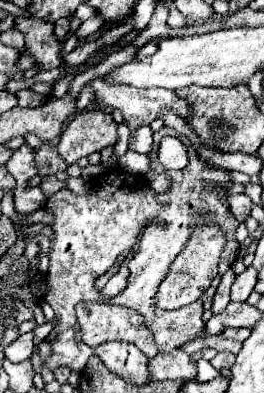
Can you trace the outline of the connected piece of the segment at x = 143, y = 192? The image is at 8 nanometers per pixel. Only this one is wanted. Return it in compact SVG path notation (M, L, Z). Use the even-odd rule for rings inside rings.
M163 127L161 131L153 133L153 149L149 157L151 157L149 169L167 175L171 181L165 193L155 193L147 185L147 181L143 181L143 177L131 175L123 169L115 169L109 171L109 175L97 177L93 183L99 183L99 187L91 185L83 195L77 195L69 189L61 189L47 199L45 209L49 209L55 215L55 223L51 225L55 241L49 257L49 273L45 275L49 289L43 299L53 307L57 317L57 325L53 329L53 333L57 333L57 341L51 343L53 355L49 357L47 363L49 369L53 371L57 367L67 365L73 371L81 371L87 359L93 355L93 349L85 345L81 339L81 329L75 317L75 305L79 301L103 301L101 291L95 289L95 279L107 273L117 261L121 261L123 255L127 255L127 267L129 267L127 289L123 289L121 295L113 297L111 303L125 305L141 313L160 352L168 353L180 348L185 341L197 339L205 329L205 321L201 319L203 303L207 299L213 299L223 273L231 267L239 249L239 243L235 239L235 229L239 221L231 215L227 203L229 195L227 185L231 185L233 179L229 171L213 169L209 163L201 161L191 141L185 135L173 131L171 127ZM163 135L179 137L181 143L191 151L191 161L185 169L169 171L161 167L156 151ZM213 223L227 235L227 245L221 253L219 273L213 279L211 287L199 297L198 301L189 303L187 307L179 307L175 311L163 311L155 307L155 293L163 277L167 275L173 259L181 253L181 249L189 241L191 231L195 227Z

